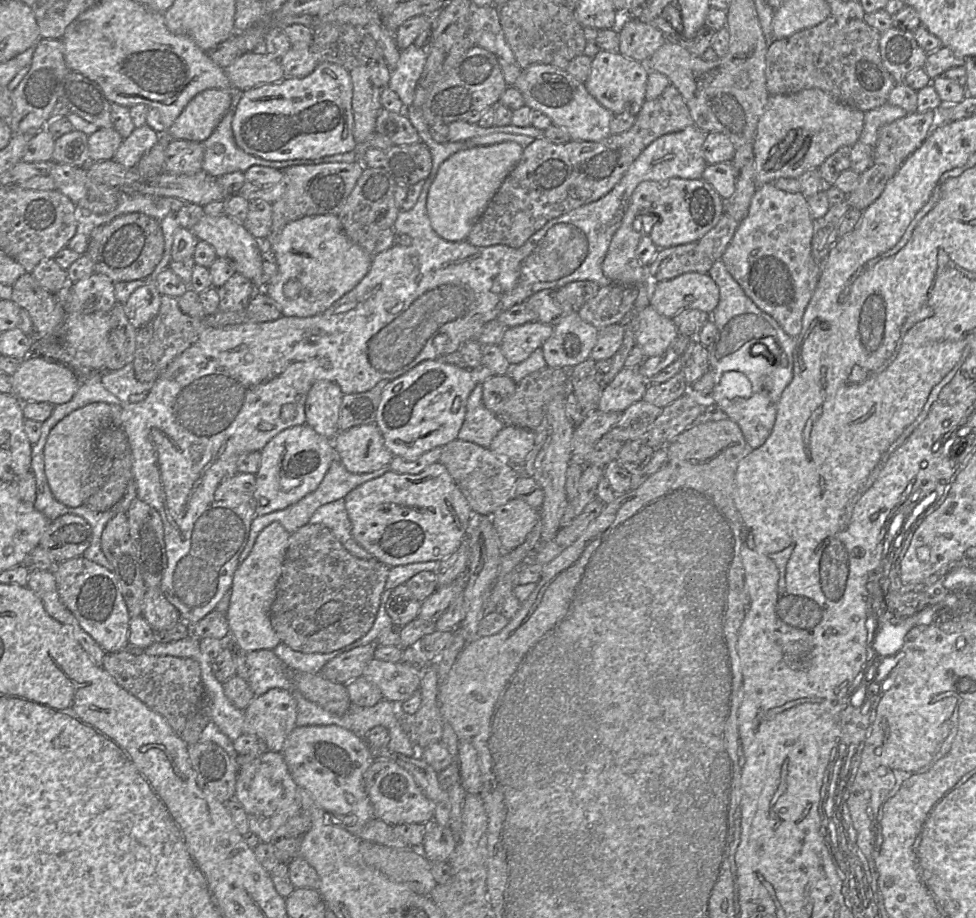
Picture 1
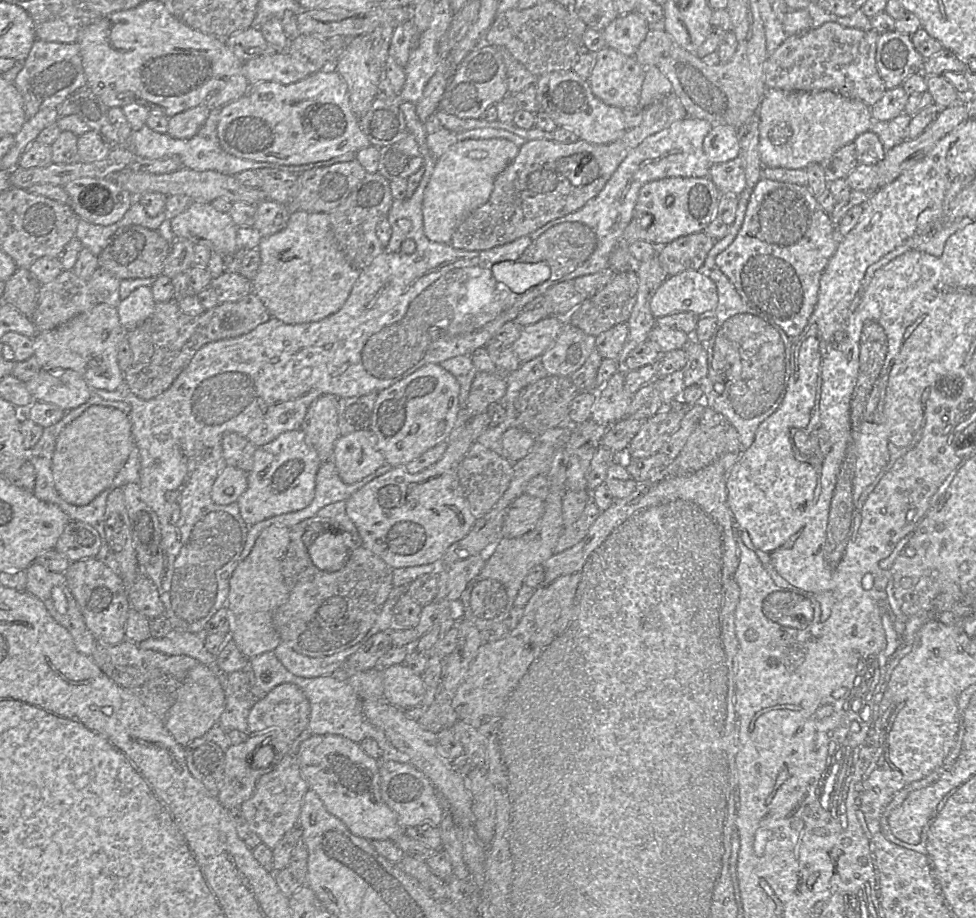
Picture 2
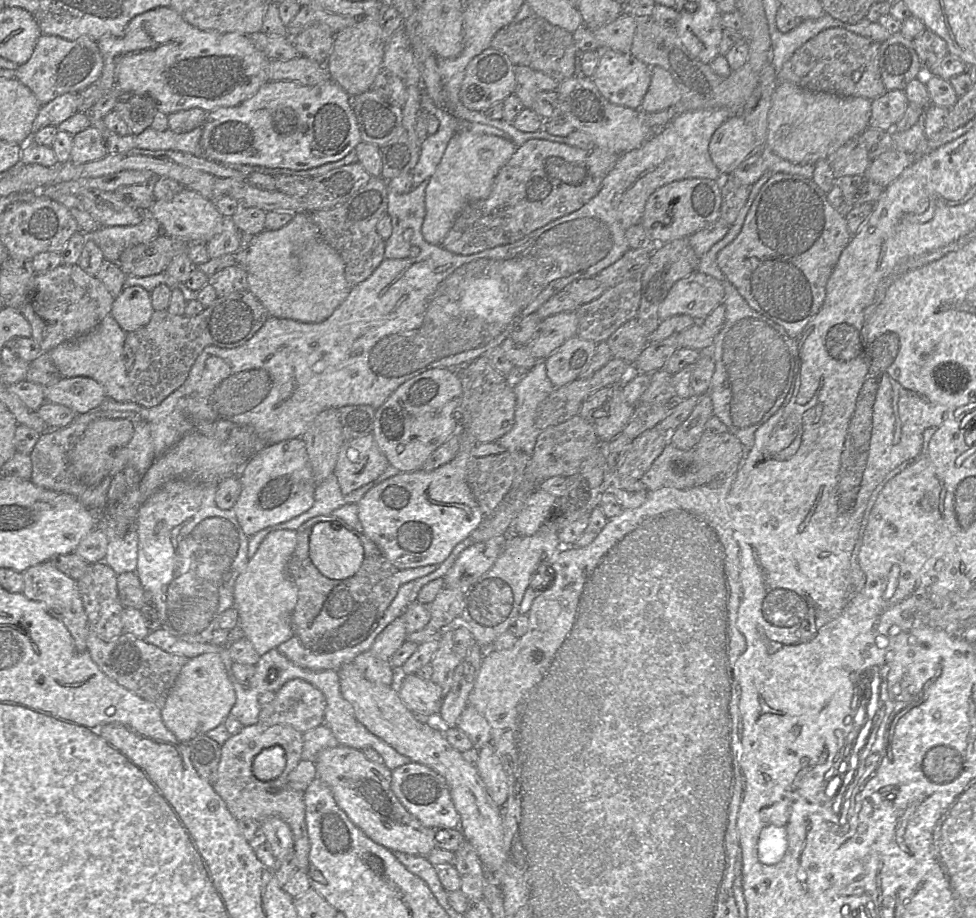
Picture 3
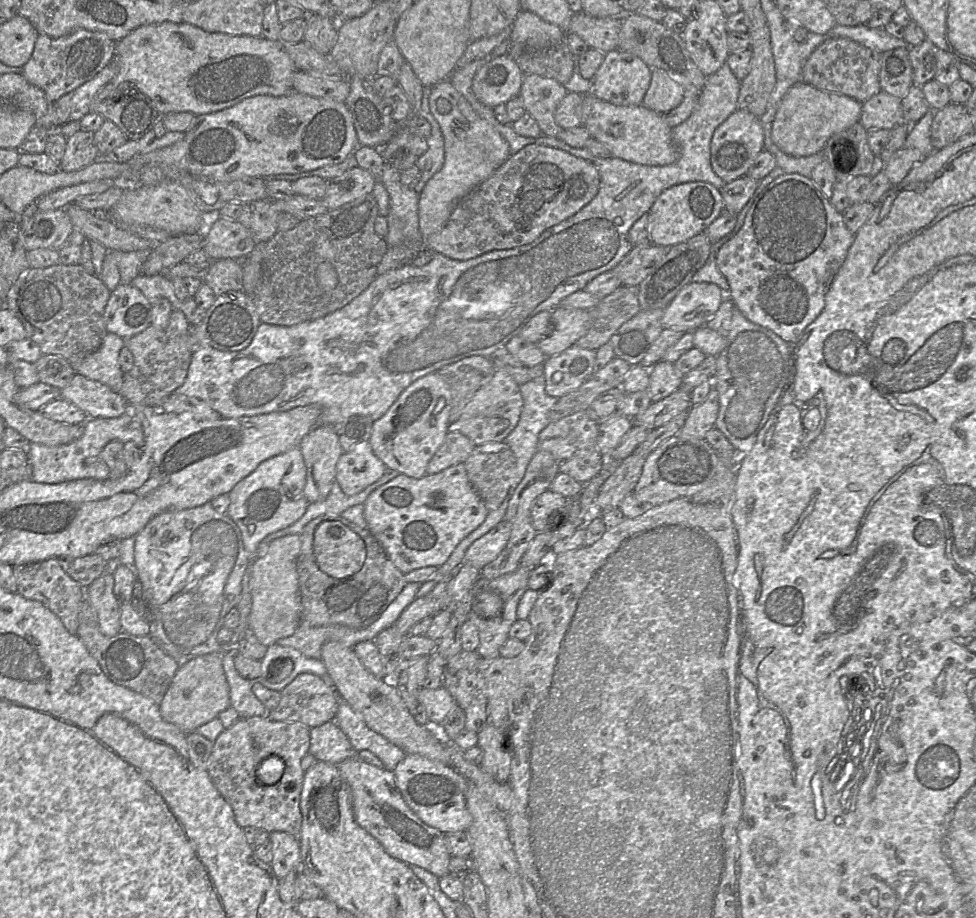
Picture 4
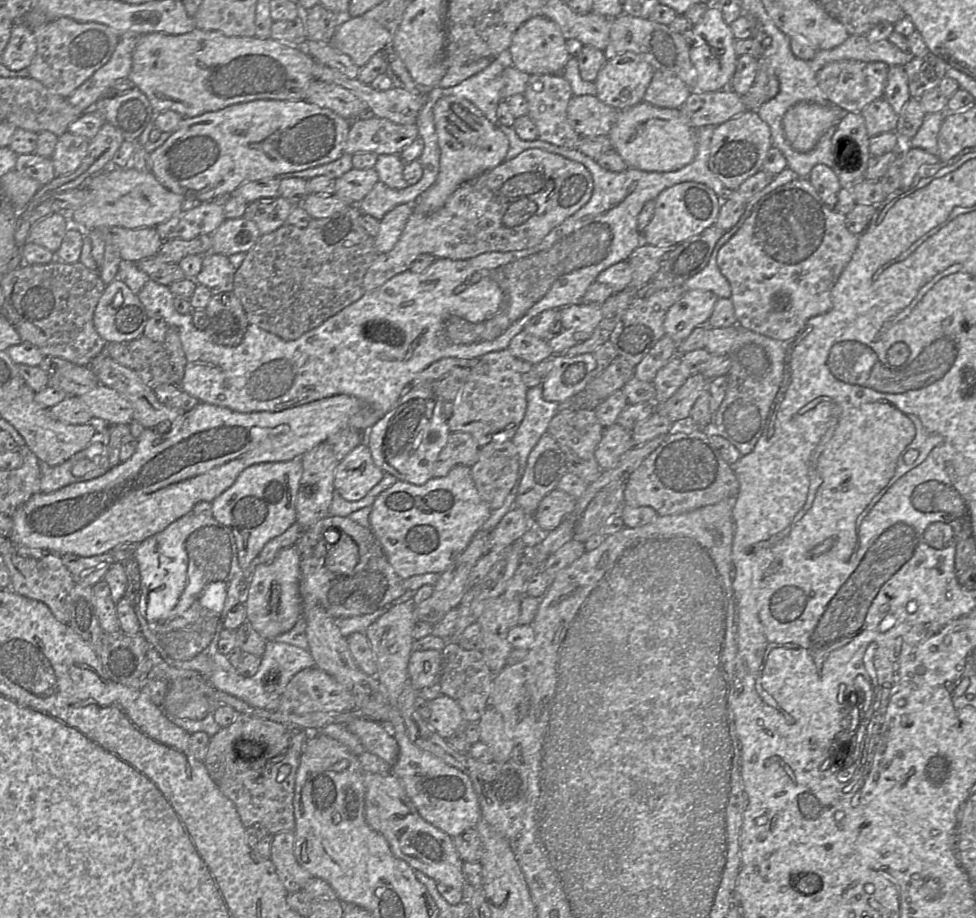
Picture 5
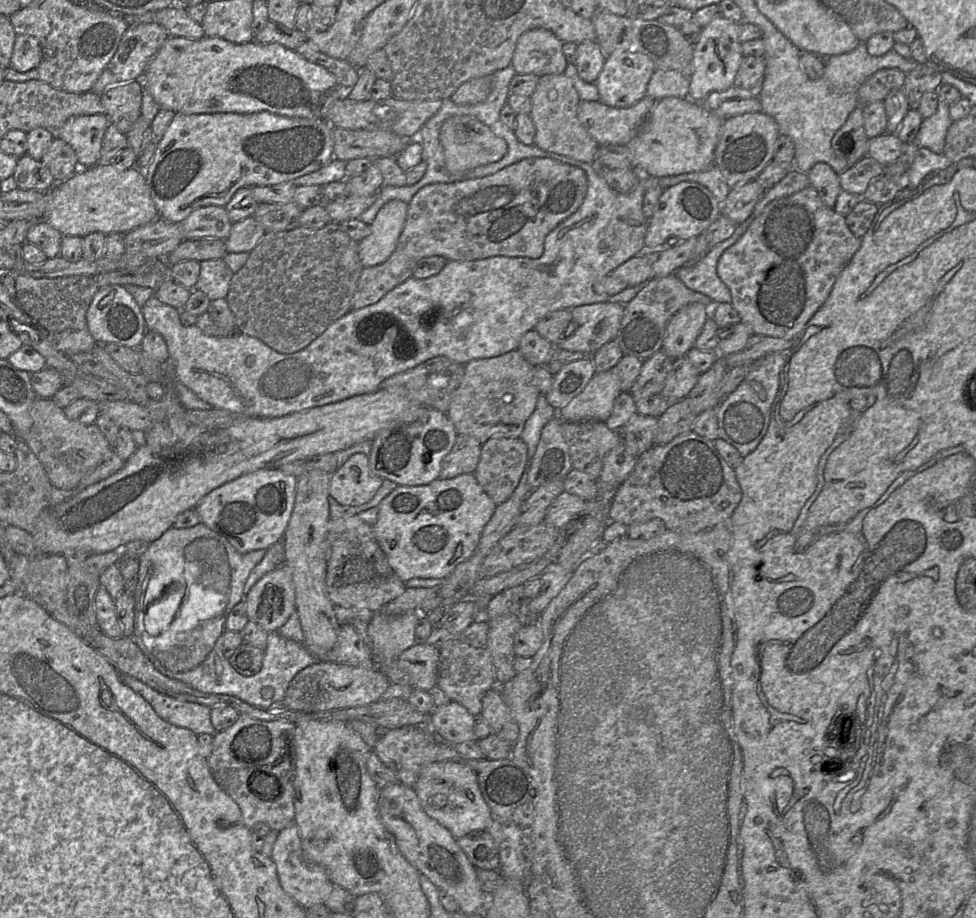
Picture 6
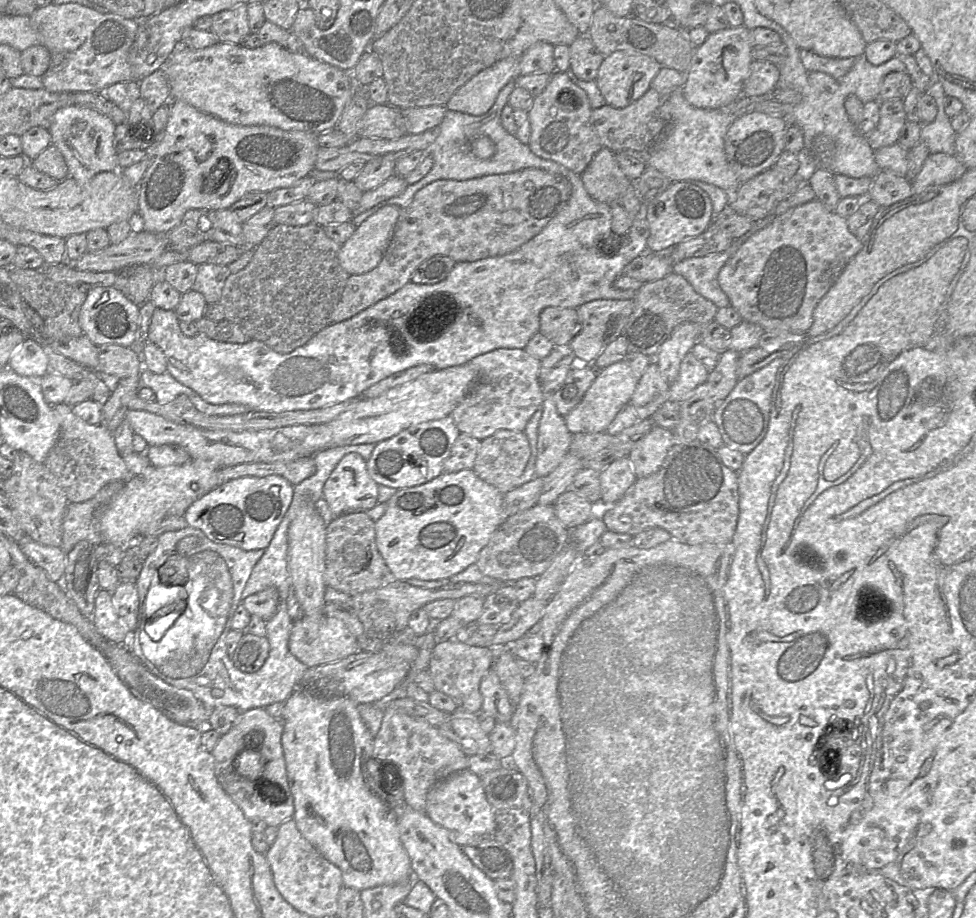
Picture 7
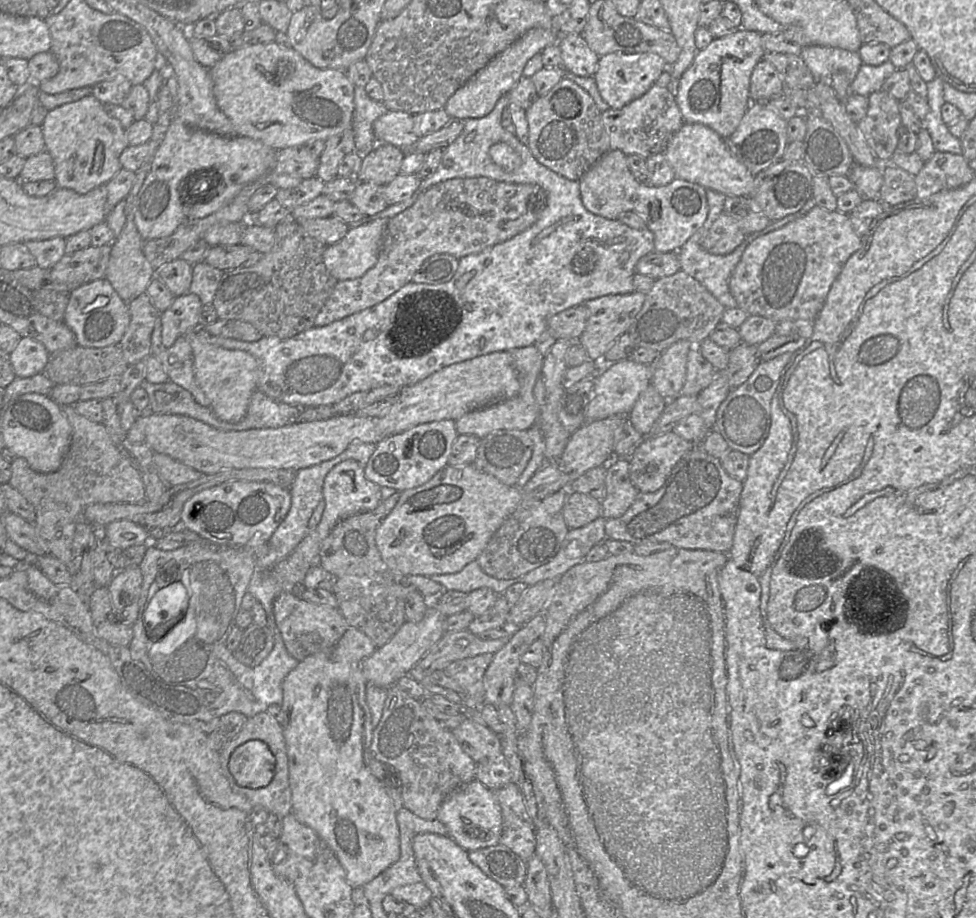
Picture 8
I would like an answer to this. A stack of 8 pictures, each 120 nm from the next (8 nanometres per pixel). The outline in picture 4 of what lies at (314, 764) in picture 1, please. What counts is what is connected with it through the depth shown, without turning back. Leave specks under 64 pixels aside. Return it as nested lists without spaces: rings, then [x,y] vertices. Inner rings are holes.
[[[350,757],[337,767],[352,792],[353,812],[356,822],[377,839],[393,858],[407,865],[416,865],[438,878],[450,873],[449,854],[445,834],[424,823],[407,805],[395,782],[393,771],[381,769]]]

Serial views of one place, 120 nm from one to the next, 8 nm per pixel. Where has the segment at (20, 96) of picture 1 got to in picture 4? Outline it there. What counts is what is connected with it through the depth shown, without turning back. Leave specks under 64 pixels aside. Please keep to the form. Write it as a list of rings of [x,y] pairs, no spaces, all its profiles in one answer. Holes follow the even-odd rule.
[[[77,29],[74,32],[52,38],[39,34],[33,53],[23,66],[23,77],[40,88],[50,103],[75,90],[94,78],[115,56],[116,42],[104,32]]]

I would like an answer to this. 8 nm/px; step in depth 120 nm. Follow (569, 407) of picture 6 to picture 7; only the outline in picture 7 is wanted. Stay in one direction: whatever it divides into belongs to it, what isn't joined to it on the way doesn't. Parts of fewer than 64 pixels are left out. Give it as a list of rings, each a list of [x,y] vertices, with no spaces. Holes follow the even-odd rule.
[[[624,361],[598,370],[595,380],[580,403],[564,416],[564,422],[570,433],[574,435],[606,432],[620,410],[630,403],[638,381],[639,378]]]

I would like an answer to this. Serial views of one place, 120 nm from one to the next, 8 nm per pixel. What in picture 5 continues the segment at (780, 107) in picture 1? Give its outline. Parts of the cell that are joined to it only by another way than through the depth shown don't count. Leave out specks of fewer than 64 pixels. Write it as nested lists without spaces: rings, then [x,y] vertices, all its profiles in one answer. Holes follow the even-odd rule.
[[[799,102],[789,108],[783,116],[782,126],[784,129],[785,137],[791,147],[795,150],[799,152],[808,152],[815,147],[815,145],[827,131],[835,129],[843,113],[849,112],[839,111],[836,107],[830,105],[821,105],[811,102]]]

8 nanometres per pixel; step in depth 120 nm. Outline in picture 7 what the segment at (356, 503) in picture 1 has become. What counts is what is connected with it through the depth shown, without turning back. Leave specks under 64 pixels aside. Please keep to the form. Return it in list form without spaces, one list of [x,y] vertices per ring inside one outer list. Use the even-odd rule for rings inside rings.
[[[473,469],[443,472],[424,484],[398,489],[386,501],[384,514],[375,521],[378,551],[395,579],[447,580],[476,563],[480,551],[506,520],[503,498],[504,494],[478,477]]]

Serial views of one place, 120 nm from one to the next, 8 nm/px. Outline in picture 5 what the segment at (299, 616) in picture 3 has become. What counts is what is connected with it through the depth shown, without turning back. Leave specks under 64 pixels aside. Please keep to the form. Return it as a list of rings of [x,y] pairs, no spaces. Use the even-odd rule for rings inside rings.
[[[327,515],[320,519],[302,530],[296,546],[300,553],[302,616],[305,606],[320,606],[335,619],[370,614],[392,604],[407,590],[406,580],[394,570],[371,528],[360,525],[348,516]],[[331,527],[344,531],[358,546],[359,561],[351,572],[336,574],[325,566],[327,549],[322,531],[324,534]]]

